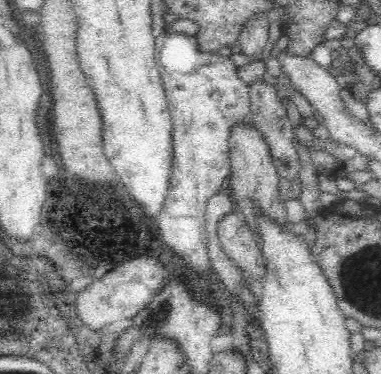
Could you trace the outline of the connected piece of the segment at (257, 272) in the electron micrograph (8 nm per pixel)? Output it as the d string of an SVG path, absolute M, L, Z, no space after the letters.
M238 213L226 215L218 229L222 251L242 272L247 272L253 280L267 276L267 260L258 246L254 230Z

